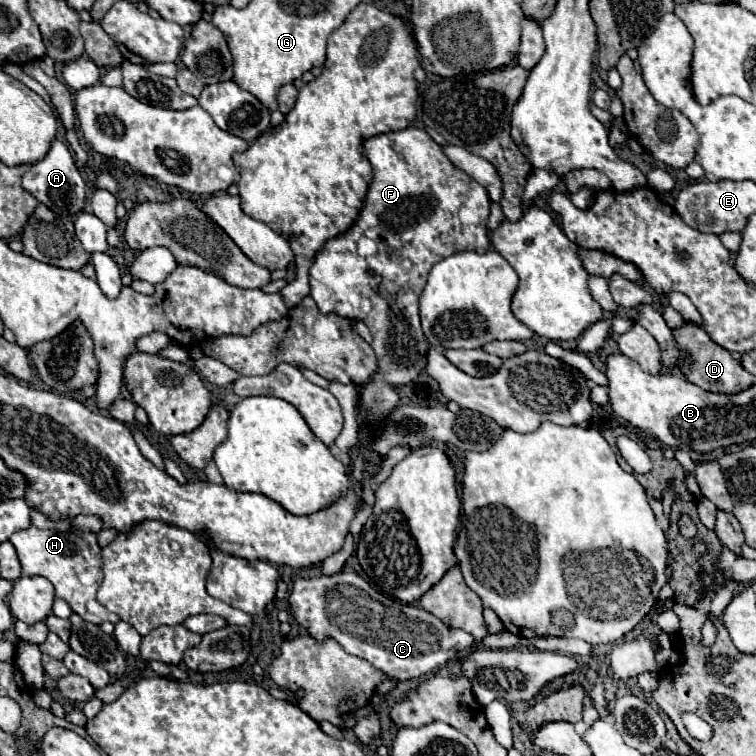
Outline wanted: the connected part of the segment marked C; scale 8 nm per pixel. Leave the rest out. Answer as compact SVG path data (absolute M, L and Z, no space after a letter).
M340 571L336 575L318 575L294 579L290 589L290 615L316 641L332 637L350 655L366 659L384 673L376 693L388 693L400 681L422 677L456 657L460 649L476 645L474 637L462 629L444 625L432 613L416 605L404 605L394 597L384 597L356 573Z

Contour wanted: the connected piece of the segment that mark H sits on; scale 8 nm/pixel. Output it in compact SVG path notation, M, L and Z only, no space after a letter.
M32 509L32 525L28 529L16 531L10 537L10 543L18 553L22 575L46 577L54 585L56 597L68 601L72 611L78 613L84 621L96 625L104 621L116 625L120 621L120 617L116 617L96 601L96 591L102 581L102 559L100 559L102 549L98 547L94 533L82 533L78 529L72 529L70 519L50 521L40 511Z

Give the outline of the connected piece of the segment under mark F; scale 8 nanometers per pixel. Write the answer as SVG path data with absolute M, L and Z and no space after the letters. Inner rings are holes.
M406 127L394 133L382 133L364 141L366 157L372 163L374 179L370 183L364 207L358 221L342 235L330 239L326 247L316 255L314 265L310 267L310 297L318 305L320 313L334 311L342 317L352 317L370 329L374 341L372 349L378 357L380 371L364 385L358 399L358 415L368 423L382 423L384 417L398 405L400 395L394 385L404 385L414 381L424 371L424 353L428 343L420 329L418 299L424 291L428 271L434 263L458 253L474 251L486 253L490 249L490 233L486 229L486 219L490 213L488 191L468 177L464 171L456 169L448 157L442 153L442 147L418 127ZM368 237L376 243L378 251L370 257L358 255L358 241Z

